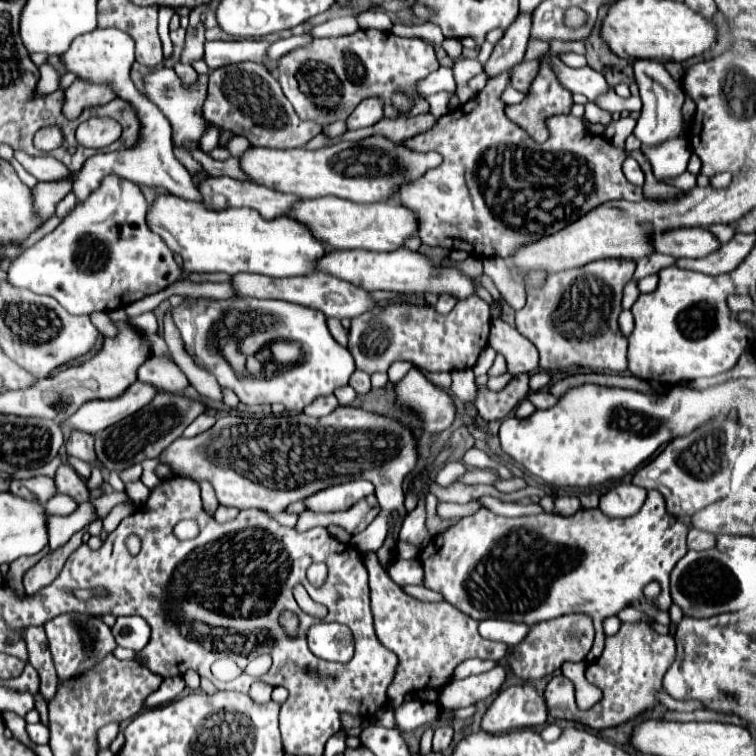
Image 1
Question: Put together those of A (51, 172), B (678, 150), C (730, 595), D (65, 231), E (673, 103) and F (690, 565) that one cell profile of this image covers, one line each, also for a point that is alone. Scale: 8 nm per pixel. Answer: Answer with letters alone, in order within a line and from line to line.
A
B
C F
D
E

